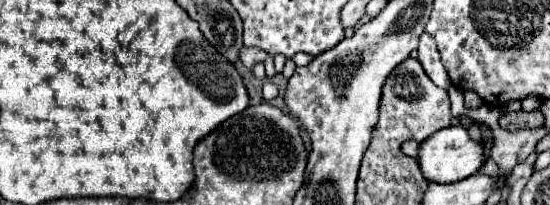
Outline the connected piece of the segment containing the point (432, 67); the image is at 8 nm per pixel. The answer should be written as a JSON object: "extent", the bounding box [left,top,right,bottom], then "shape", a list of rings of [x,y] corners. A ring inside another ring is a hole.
{"extent":[417,32,451,90],"shape":[[[425,32],[421,34],[417,52],[419,52],[417,60],[419,60],[421,66],[425,68],[427,76],[429,76],[437,86],[441,86],[441,88],[447,90],[447,88],[451,86],[451,82],[449,82],[449,74],[447,74],[447,70],[443,68],[443,64],[441,64],[441,56],[439,56],[437,46],[435,46],[435,40],[433,40],[429,34],[425,34]]]}

